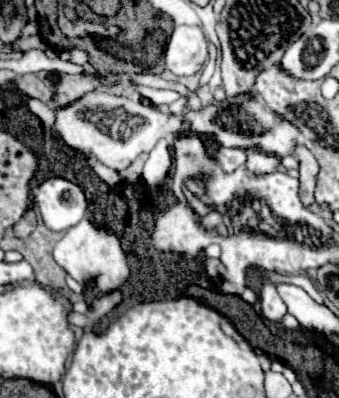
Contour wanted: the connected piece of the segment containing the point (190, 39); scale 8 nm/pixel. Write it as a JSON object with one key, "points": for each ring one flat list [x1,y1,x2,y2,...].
{"points":[[191,25,175,27,165,51,165,63,169,71,173,71,179,77,195,75,203,69,207,57,209,57,207,41,201,27]]}

